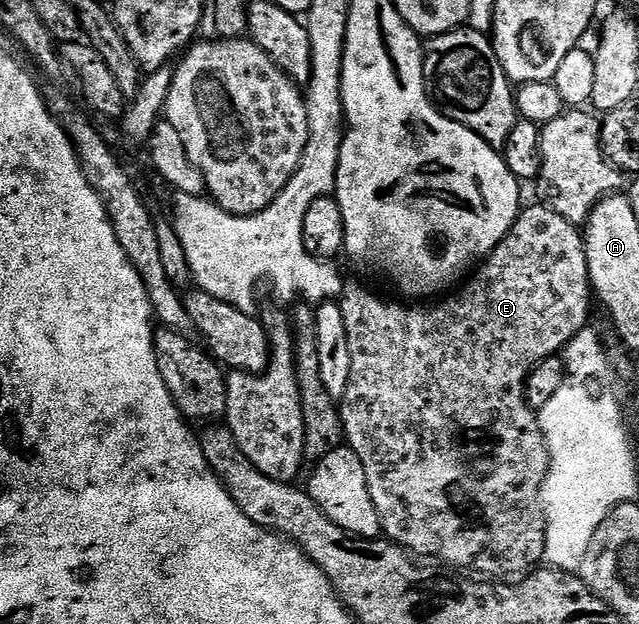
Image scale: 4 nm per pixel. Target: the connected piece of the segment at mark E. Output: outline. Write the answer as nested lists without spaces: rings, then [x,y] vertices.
[[[541,202],[536,203],[537,204],[531,205],[530,208],[529,205],[522,207],[521,213],[517,215],[517,220],[513,223],[513,228],[510,232],[508,232],[508,234],[497,243],[497,245],[493,248],[493,251],[485,257],[480,267],[478,267],[476,271],[474,271],[472,275],[470,275],[468,279],[466,279],[464,283],[456,289],[456,291],[449,294],[454,294],[454,296],[446,295],[444,298],[438,299],[433,303],[401,302],[405,304],[396,304],[393,300],[384,300],[383,297],[376,296],[371,289],[364,288],[361,284],[346,283],[339,297],[339,303],[341,309],[343,310],[343,320],[347,322],[347,338],[351,342],[351,378],[347,382],[347,390],[345,391],[344,398],[339,401],[339,407],[341,409],[341,417],[343,418],[345,438],[348,447],[353,448],[355,450],[355,454],[359,454],[359,462],[363,462],[363,470],[367,470],[367,482],[369,483],[369,489],[371,490],[371,498],[379,510],[382,533],[384,533],[388,539],[392,540],[394,544],[400,544],[402,548],[408,550],[414,557],[422,558],[421,556],[434,556],[435,559],[442,560],[445,564],[450,564],[450,566],[445,565],[450,569],[468,570],[470,573],[480,574],[485,578],[521,578],[534,571],[534,569],[536,569],[538,565],[545,560],[546,523],[543,515],[543,509],[541,507],[541,488],[545,485],[545,479],[549,473],[549,446],[545,441],[545,434],[541,429],[541,421],[538,413],[532,408],[529,404],[529,399],[525,396],[525,383],[529,381],[529,375],[533,373],[533,368],[536,364],[543,362],[548,358],[548,356],[558,355],[558,353],[562,350],[569,347],[569,343],[571,343],[571,341],[573,341],[579,333],[586,331],[588,324],[585,323],[589,320],[589,307],[591,307],[592,304],[595,304],[595,293],[589,282],[589,267],[587,266],[585,238],[582,229],[578,227],[578,225],[572,224],[572,222],[567,218],[563,218],[563,214],[559,214],[555,211],[555,209],[546,206]]]

